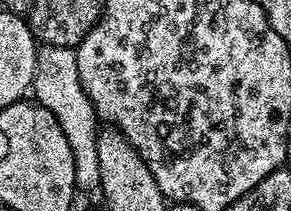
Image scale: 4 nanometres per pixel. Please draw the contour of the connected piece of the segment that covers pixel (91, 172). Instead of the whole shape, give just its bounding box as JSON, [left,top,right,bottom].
[33,45,101,192]

